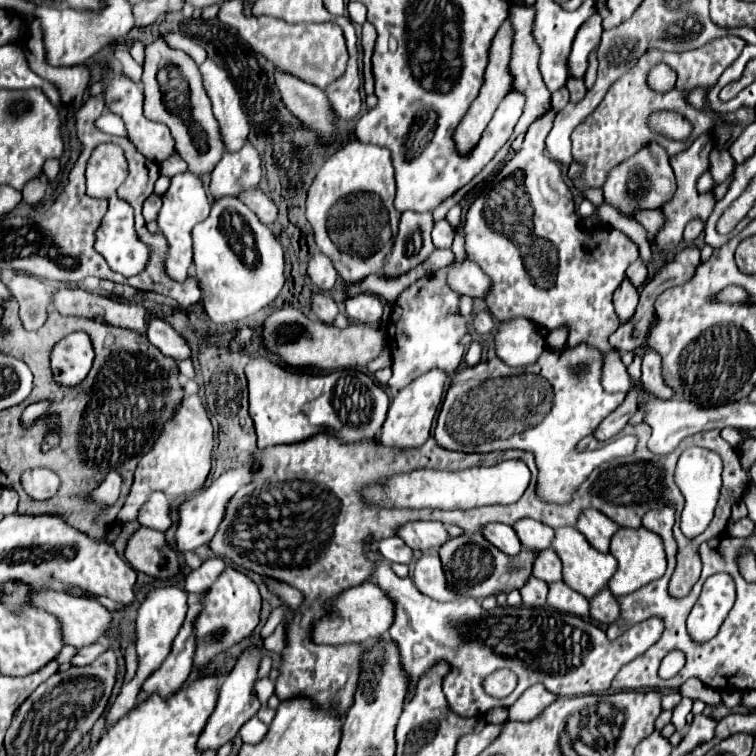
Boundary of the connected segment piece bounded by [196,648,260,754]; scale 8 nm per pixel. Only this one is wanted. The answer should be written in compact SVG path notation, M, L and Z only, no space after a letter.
M248 648L244 650L242 658L238 660L238 664L234 666L234 670L228 674L228 678L224 680L224 684L220 686L220 694L218 694L218 702L214 712L210 714L200 738L198 738L198 752L208 752L208 750L218 750L222 744L230 742L236 734L238 728L250 720L258 710L260 710L260 702L254 696L254 682L256 682L256 670L258 670L258 648Z

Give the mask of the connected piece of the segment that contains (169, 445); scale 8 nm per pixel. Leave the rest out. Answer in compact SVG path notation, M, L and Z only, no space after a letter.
M200 396L182 398L174 416L166 420L160 436L154 442L154 448L138 462L134 470L132 488L118 512L118 522L122 524L128 520L136 520L138 508L142 506L146 496L150 496L150 492L160 490L168 496L182 496L200 490L210 472L212 446L214 446L212 424L208 420L204 402L200 400Z

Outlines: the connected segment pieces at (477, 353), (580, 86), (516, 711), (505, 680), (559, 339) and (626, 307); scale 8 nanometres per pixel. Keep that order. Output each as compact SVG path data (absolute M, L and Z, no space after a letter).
M472 342L469 346L467 353L464 356L464 360L467 365L475 366L481 360L482 346L478 342Z
M569 76L566 81L566 87L570 93L569 101L574 104L580 102L587 92L587 88L585 87L584 80L582 78Z
M542 684L530 686L510 708L510 718L512 720L532 720L532 716L540 714L546 706L550 706L558 696L548 692Z
M496 670L482 682L485 692L496 698L508 696L513 692L516 685L517 676L510 670Z
M562 326L558 329L549 332L545 339L545 345L549 348L561 348L565 345L568 337L568 330L566 327Z
M624 278L614 292L614 308L620 322L626 322L634 316L636 304L638 304L638 288L628 278Z

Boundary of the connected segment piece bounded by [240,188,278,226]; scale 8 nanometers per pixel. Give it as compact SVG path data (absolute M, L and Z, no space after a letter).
M258 188L256 192L244 192L244 196L240 196L240 200L254 210L254 214L258 216L258 220L266 226L270 226L277 219L278 209L276 204Z

